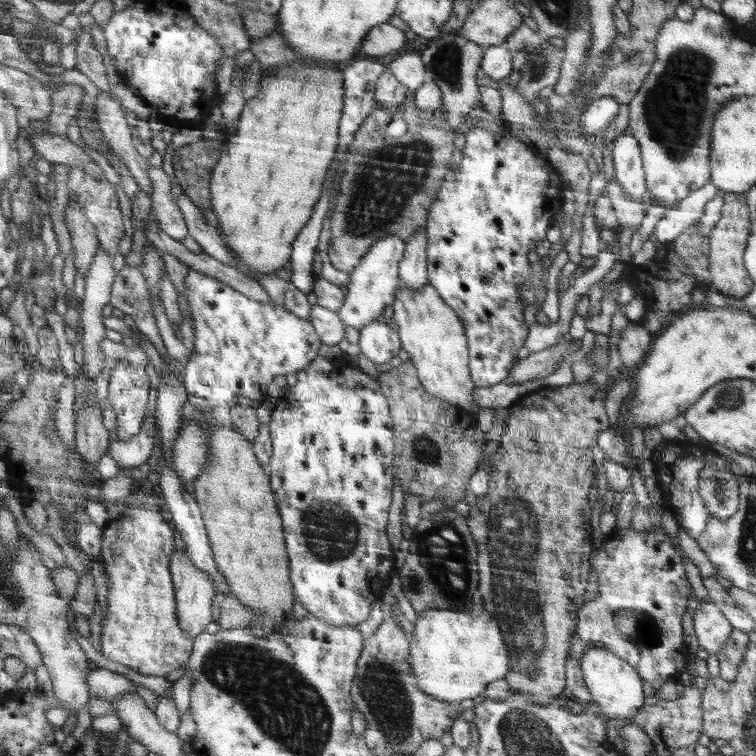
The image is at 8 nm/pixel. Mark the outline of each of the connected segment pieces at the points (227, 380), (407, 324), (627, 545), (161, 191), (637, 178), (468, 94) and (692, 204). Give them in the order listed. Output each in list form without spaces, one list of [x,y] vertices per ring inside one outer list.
[[[188,268],[184,285],[195,330],[194,349],[184,369],[184,382],[188,401],[196,410],[208,410],[216,418],[227,420],[228,423],[228,410],[236,407],[236,400],[240,396],[262,400],[266,396],[266,386],[274,376],[300,372],[314,362],[323,341],[310,320],[302,319],[292,311],[285,311],[275,303],[264,303],[244,296],[231,285],[192,268]]]
[[[428,283],[420,290],[410,290],[399,284],[394,302],[392,320],[398,325],[401,348],[410,355],[415,364],[421,384],[428,392],[452,406],[462,407],[465,411],[476,406],[472,397],[475,381],[471,378],[470,349],[466,329],[460,316],[444,302],[436,288]]]
[[[626,528],[622,535],[611,537],[606,544],[602,544],[598,553],[593,554],[592,567],[598,573],[598,596],[594,600],[588,600],[583,604],[583,608],[580,608],[576,636],[572,640],[570,658],[567,659],[567,686],[573,693],[573,699],[580,705],[586,707],[592,704],[579,662],[584,649],[590,645],[606,647],[620,656],[625,656],[631,665],[639,669],[640,676],[654,686],[656,692],[671,677],[678,677],[687,670],[690,652],[684,642],[682,615],[688,604],[688,594],[694,592],[694,588],[684,576],[684,566],[676,548],[670,544],[670,538],[664,536],[664,531],[660,529],[636,532],[632,528]]]
[[[148,164],[148,176],[152,182],[152,220],[160,222],[159,227],[174,240],[181,241],[188,236],[188,224],[184,221],[175,200],[172,199],[172,182],[162,168]]]
[[[629,127],[624,135],[620,135],[614,140],[612,154],[616,182],[620,182],[620,186],[624,188],[626,194],[630,194],[632,200],[646,204],[648,190],[645,183],[640,145],[638,140],[632,136],[632,130]]]
[[[458,32],[441,34],[432,38],[421,54],[425,67],[425,81],[436,84],[442,92],[441,108],[448,112],[448,124],[452,124],[452,128],[458,129],[461,124],[466,122],[468,114],[474,108],[482,106],[477,74],[483,54],[483,47],[478,46],[476,42],[466,40]]]
[[[710,182],[702,188],[690,192],[686,198],[679,200],[672,207],[668,207],[658,220],[652,239],[659,245],[678,238],[684,230],[696,224],[703,216],[706,203],[712,200],[718,191],[719,188]]]

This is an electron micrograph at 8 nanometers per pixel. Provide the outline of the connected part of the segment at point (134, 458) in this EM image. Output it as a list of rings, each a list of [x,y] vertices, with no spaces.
[[[148,416],[144,431],[134,435],[131,440],[112,444],[112,454],[120,462],[120,469],[147,463],[154,448],[154,432],[157,432],[157,428],[154,428],[154,418]]]

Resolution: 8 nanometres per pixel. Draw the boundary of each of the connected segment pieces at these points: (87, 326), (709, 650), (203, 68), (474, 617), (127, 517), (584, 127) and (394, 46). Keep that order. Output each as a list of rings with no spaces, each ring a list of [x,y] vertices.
[[[101,246],[94,264],[92,264],[92,270],[88,274],[86,279],[86,293],[84,301],[82,303],[82,314],[81,317],[81,340],[85,347],[85,360],[84,369],[86,369],[86,375],[96,383],[95,378],[98,374],[102,374],[102,370],[106,368],[106,352],[102,352],[100,348],[100,343],[104,341],[106,336],[106,324],[104,324],[104,315],[102,310],[106,304],[112,304],[112,295],[114,290],[114,285],[117,279],[116,270],[114,270],[114,256],[108,254],[104,250],[104,246]]]
[[[700,602],[694,612],[693,620],[702,655],[722,652],[734,630],[734,626],[723,615],[723,611],[712,602]]]
[[[134,4],[126,10],[115,14],[110,24],[102,28],[106,36],[108,58],[115,60],[116,69],[124,85],[134,94],[141,96],[150,106],[160,110],[169,119],[171,117],[187,123],[191,120],[206,118],[202,108],[210,110],[210,104],[216,96],[216,70],[228,55],[216,40],[212,32],[200,27],[198,21],[180,8],[172,8],[166,4]]]
[[[476,601],[474,610],[457,612],[453,610],[428,610],[418,615],[414,623],[412,642],[410,643],[410,667],[416,676],[416,684],[425,694],[448,703],[460,703],[463,700],[474,699],[486,688],[486,684],[498,678],[504,678],[511,672],[510,657],[504,643],[500,624],[488,612],[479,610],[481,602]]]
[[[132,470],[133,472],[133,478],[135,478],[135,483],[138,483],[138,485],[142,485],[140,486],[140,489],[142,489],[141,491],[137,491],[137,489],[133,486],[133,490],[131,492],[131,495],[135,495],[134,499],[133,499],[133,503],[129,504],[126,501],[126,510],[124,510],[124,512],[122,513],[122,515],[120,516],[119,519],[114,520],[111,525],[104,531],[103,534],[103,554],[100,557],[100,561],[104,564],[104,567],[106,567],[106,572],[108,573],[108,577],[110,577],[110,610],[108,610],[108,616],[105,617],[105,619],[103,619],[103,630],[102,630],[102,651],[105,654],[105,656],[107,656],[108,658],[110,658],[111,660],[114,660],[116,662],[119,662],[120,664],[124,664],[124,666],[128,666],[130,668],[132,668],[132,670],[135,670],[136,672],[139,672],[140,674],[146,674],[148,676],[166,676],[168,675],[169,672],[172,672],[172,670],[178,670],[182,664],[185,664],[187,662],[187,660],[189,658],[191,658],[191,652],[194,650],[193,648],[193,642],[194,640],[192,640],[192,637],[189,637],[188,635],[186,635],[186,633],[184,633],[184,631],[182,631],[182,629],[180,629],[180,627],[178,627],[178,615],[176,615],[176,599],[175,599],[175,594],[174,594],[174,583],[172,580],[172,576],[170,576],[170,554],[172,554],[172,542],[174,542],[174,538],[172,538],[172,528],[170,528],[170,526],[168,526],[168,522],[166,522],[166,520],[164,520],[164,518],[162,518],[162,516],[160,516],[160,511],[161,508],[158,508],[158,503],[156,503],[155,497],[152,496],[152,485],[150,484],[149,480],[146,480],[146,478],[142,478],[142,476],[138,476],[138,474],[134,474],[134,470]]]
[[[602,96],[592,101],[588,108],[579,118],[580,133],[597,133],[605,131],[610,122],[616,118],[620,110],[620,103],[616,102],[614,96]]]
[[[384,23],[370,28],[366,38],[360,42],[360,54],[366,57],[379,56],[402,52],[406,46],[406,33],[392,24]]]

